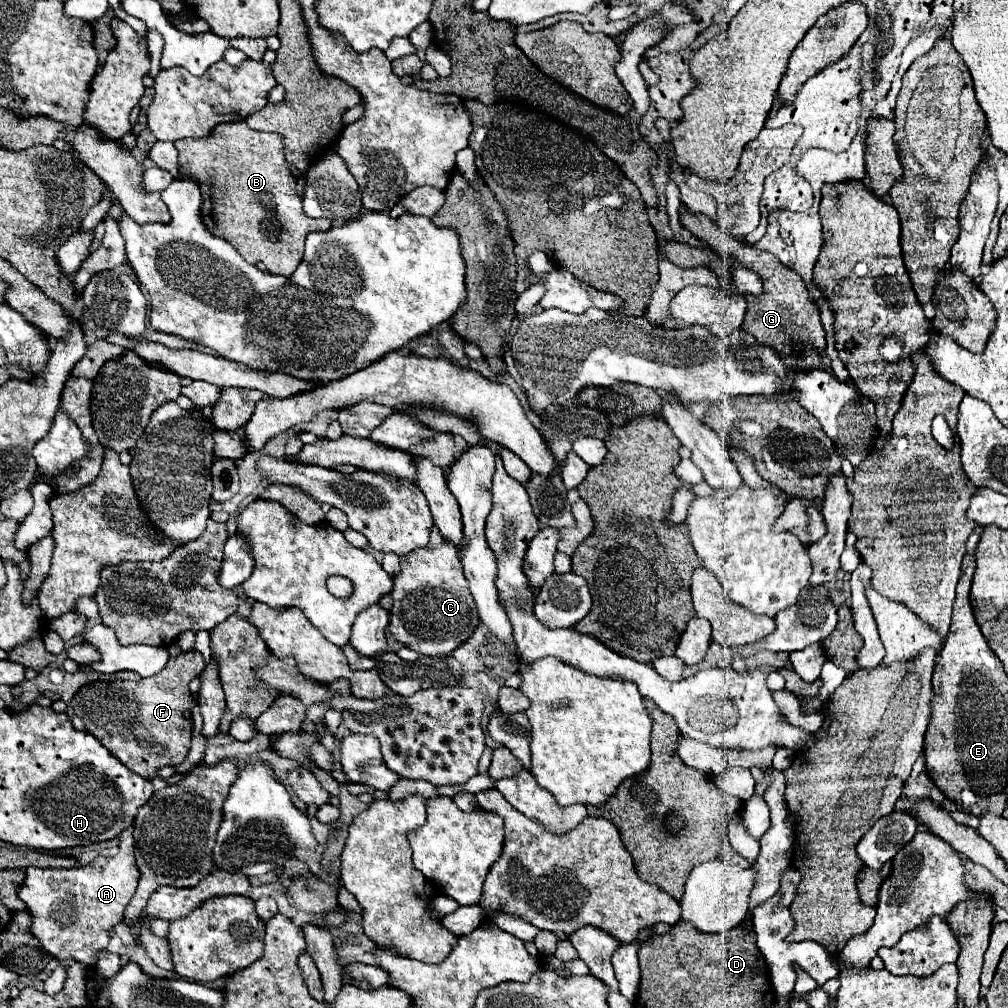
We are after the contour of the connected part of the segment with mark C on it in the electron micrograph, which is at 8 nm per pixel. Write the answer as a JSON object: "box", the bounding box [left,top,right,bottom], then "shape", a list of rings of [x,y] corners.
{"box":[391,528,479,656],"shape":[[[431,528],[429,544],[415,548],[401,558],[401,572],[393,580],[393,610],[391,634],[411,650],[425,656],[443,656],[453,652],[465,638],[469,638],[479,622],[473,596],[463,576],[459,550],[447,542],[439,528]]]}

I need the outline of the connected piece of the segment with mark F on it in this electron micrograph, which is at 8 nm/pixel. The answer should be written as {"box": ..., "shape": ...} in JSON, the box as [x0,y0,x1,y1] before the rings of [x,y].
{"box":[71,652,205,778],"shape":[[[181,652],[171,656],[167,666],[149,678],[141,680],[111,680],[83,686],[71,706],[91,732],[117,760],[131,772],[145,778],[157,778],[163,766],[181,764],[191,748],[191,692],[189,682],[205,668],[201,652]]]}

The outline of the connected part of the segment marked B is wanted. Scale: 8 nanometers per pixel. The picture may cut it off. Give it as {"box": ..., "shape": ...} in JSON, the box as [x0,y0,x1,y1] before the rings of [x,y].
{"box":[175,122,331,278],"shape":[[[225,122],[217,124],[205,138],[183,138],[175,142],[179,150],[179,172],[187,174],[189,180],[197,184],[203,196],[201,218],[207,230],[229,244],[251,264],[263,262],[267,272],[281,274],[289,278],[301,262],[305,236],[315,230],[329,230],[331,220],[309,218],[303,212],[303,192],[305,176],[285,160],[283,136],[251,130],[245,122]]]}

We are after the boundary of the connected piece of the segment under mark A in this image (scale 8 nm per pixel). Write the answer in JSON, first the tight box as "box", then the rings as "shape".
{"box":[19,826,141,966],"shape":[[[129,826],[119,835],[119,854],[113,858],[99,858],[73,870],[25,870],[19,898],[33,916],[29,930],[59,962],[71,958],[93,966],[97,962],[97,952],[107,948],[109,928],[123,920],[123,910],[133,898],[141,878],[141,870],[135,864],[133,831],[134,827]]]}

